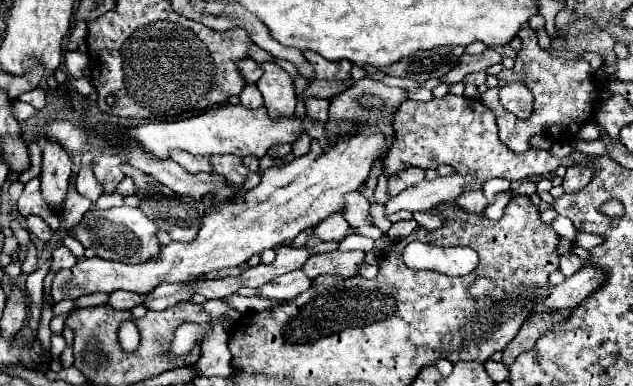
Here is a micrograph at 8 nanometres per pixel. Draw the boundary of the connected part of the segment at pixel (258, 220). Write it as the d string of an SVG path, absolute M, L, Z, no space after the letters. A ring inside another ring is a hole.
M361 79L345 93L331 99L329 105L329 121L327 127L335 129L339 121L353 119L357 125L365 127L363 133L353 137L341 137L337 143L323 153L317 141L311 143L311 149L303 157L295 157L291 163L283 167L271 167L263 171L261 183L249 191L237 191L231 199L223 201L215 211L211 211L199 231L199 237L193 243L169 243L161 251L161 259L151 259L149 263L141 265L125 265L105 259L83 259L71 269L61 269L51 285L53 301L61 299L79 299L81 295L89 293L113 293L117 289L133 291L133 293L151 293L161 281L167 283L185 283L191 277L197 277L207 271L219 271L225 267L239 267L253 255L261 255L265 249L273 249L287 239L295 239L301 231L315 227L321 219L341 211L343 195L357 191L363 181L367 179L373 159L379 155L383 147L387 147L385 137L377 129L377 121L381 115L397 105L403 103L405 89L387 87L375 79ZM359 95L379 95L385 99L385 107L381 111L373 111L361 107L357 103Z

